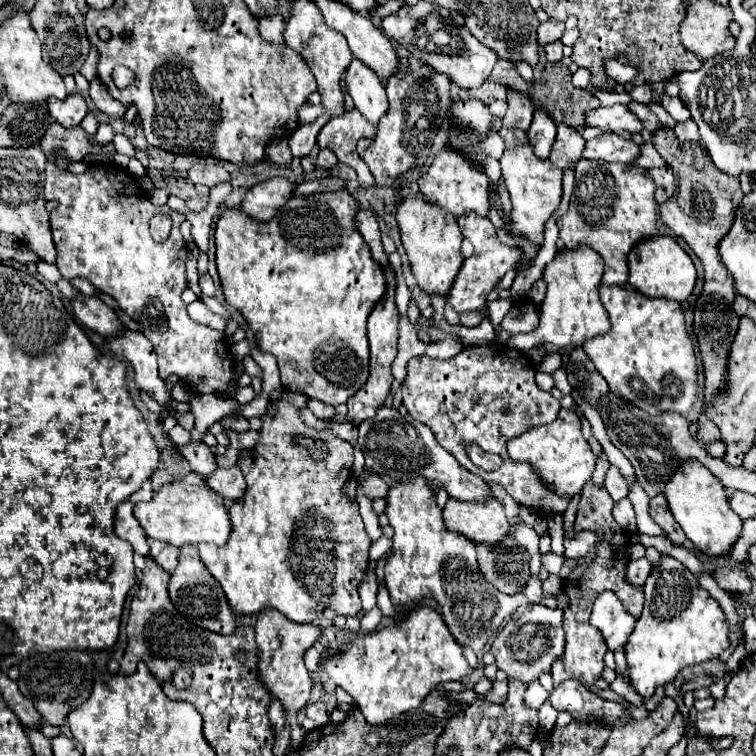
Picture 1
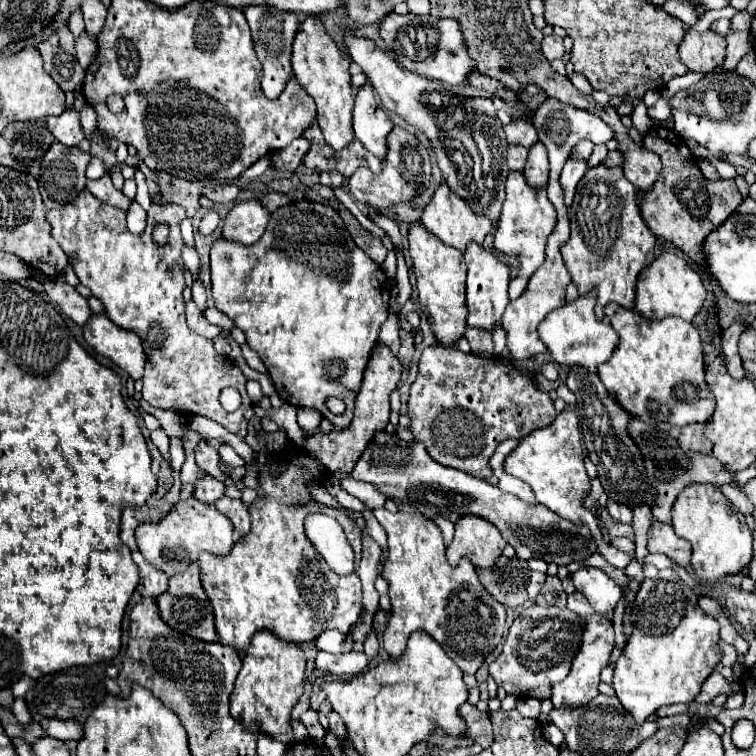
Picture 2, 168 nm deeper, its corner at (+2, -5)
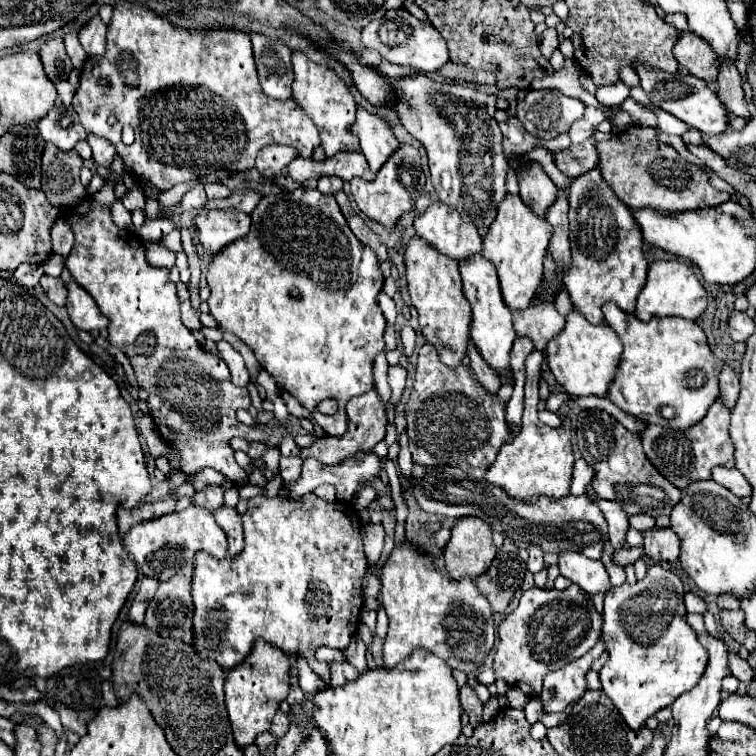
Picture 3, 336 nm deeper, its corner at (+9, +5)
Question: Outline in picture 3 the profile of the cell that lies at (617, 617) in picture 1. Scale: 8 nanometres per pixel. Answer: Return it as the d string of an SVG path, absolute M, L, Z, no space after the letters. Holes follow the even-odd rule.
M559 552L557 558L561 576L581 586L587 594L597 594L601 590L607 592L611 588L609 574L601 560L591 560L581 552Z

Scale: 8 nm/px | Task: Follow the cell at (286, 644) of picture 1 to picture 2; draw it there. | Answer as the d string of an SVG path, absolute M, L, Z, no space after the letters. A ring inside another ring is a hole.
M262 630L262 634L254 634L254 642L250 642L250 650L244 654L244 664L234 684L230 714L244 726L258 724L262 732L284 744L290 744L294 740L290 710L304 694L304 670L306 656L302 646L294 646L294 642L282 642L282 638L266 634L266 630Z

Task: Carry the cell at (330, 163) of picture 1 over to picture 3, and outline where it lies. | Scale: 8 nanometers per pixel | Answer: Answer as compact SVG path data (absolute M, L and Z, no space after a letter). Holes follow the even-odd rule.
M323 176L323 178L319 178L319 184L317 184L317 190L319 192L323 192L323 194L337 194L339 190L343 190L343 180L339 180L339 178L327 178L327 176Z

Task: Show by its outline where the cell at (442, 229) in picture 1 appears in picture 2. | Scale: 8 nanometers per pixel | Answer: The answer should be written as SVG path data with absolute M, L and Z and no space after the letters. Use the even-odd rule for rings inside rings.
M420 222L410 224L408 250L412 256L416 280L418 280L416 286L418 286L422 312L428 316L430 328L436 334L436 338L444 346L454 346L454 342L464 336L466 314L468 314L466 302L464 302L464 290L466 290L464 254L460 250L454 250L452 246L446 246L444 242L438 242L438 238L434 238L434 234L430 234Z

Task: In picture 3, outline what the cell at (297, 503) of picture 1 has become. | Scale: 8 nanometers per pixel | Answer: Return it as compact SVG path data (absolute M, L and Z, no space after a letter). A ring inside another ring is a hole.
M312 493L299 500L267 500L255 496L249 500L249 508L241 520L245 528L245 550L237 558L215 560L205 552L195 556L191 596L195 606L193 648L197 648L197 656L217 662L223 670L231 670L251 654L253 644L261 638L287 656L305 658L311 670L321 680L329 682L329 664L321 664L315 658L315 650L321 646L331 646L341 652L347 650L357 632L363 606L361 578L367 572L367 560L363 554L361 522L355 508L345 508L345 512L336 510L334 502Z

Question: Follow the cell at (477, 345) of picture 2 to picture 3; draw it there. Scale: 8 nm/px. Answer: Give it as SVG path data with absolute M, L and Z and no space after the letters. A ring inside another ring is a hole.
M469 342L469 360L471 360L471 370L475 372L475 378L479 380L479 384L483 384L483 388L487 388L487 392L499 392L499 376L495 370L491 370L489 364L485 364L485 360L479 356L479 350L475 348L473 342Z

